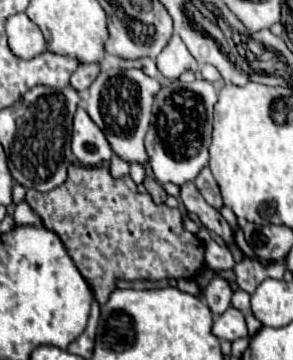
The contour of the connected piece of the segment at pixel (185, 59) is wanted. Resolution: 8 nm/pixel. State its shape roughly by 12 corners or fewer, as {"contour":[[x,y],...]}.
{"contour":[[177,33],[157,57],[163,77],[197,71],[197,61]]}

